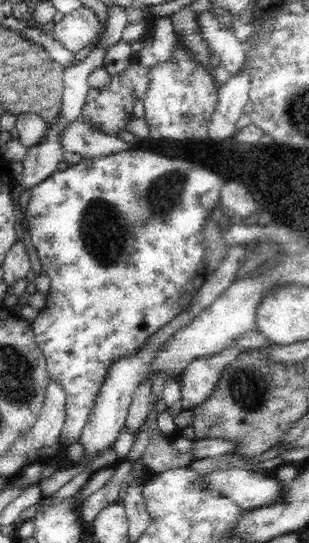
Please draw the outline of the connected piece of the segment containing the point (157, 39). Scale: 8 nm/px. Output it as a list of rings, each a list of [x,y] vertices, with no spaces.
[[[171,16],[154,17],[151,21],[151,30],[148,32],[150,41],[132,59],[148,67],[170,61],[176,42]]]

